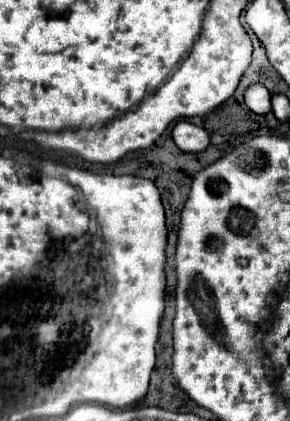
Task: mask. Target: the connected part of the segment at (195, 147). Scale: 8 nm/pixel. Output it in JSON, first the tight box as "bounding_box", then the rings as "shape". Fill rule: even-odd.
{"bounding_box":[172,120,210,152],"shape":[[[186,120],[178,122],[172,130],[172,138],[182,152],[202,152],[210,146],[210,136],[204,128],[194,126]]]}

